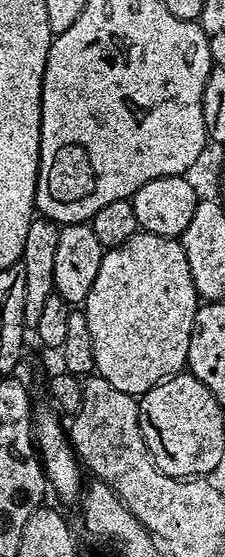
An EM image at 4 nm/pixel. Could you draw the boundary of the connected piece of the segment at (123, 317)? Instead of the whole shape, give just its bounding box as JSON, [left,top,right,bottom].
[82,230,197,397]

